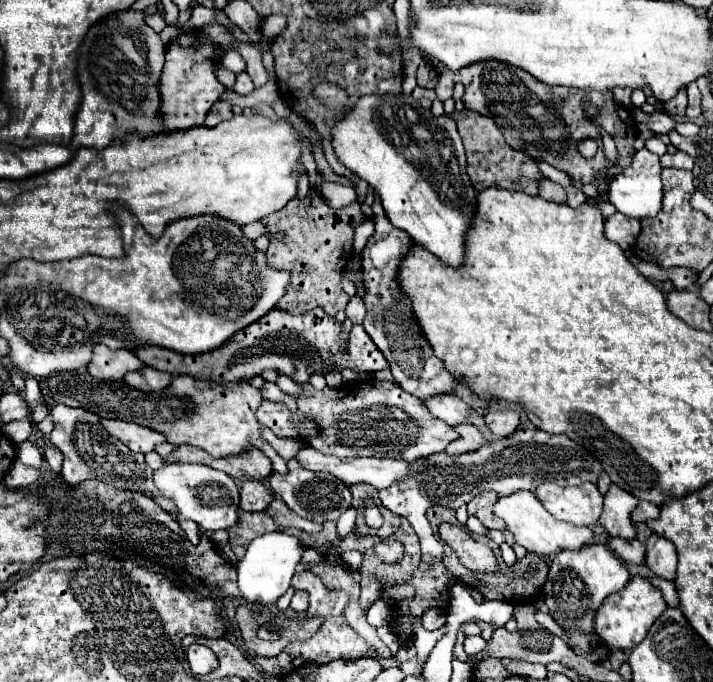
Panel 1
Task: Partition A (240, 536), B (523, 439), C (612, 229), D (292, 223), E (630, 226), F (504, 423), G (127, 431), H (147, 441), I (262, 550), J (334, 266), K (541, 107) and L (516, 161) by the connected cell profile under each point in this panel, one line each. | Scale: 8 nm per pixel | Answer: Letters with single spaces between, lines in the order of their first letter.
A
B
C E
D J
F
G H
I
K
L

